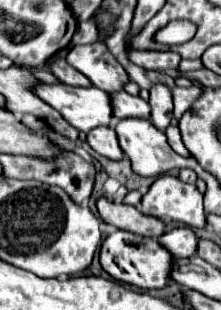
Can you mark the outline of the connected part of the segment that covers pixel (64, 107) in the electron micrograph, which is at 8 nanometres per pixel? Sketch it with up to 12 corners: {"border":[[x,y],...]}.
{"border":[[41,83],[35,93],[77,131],[111,125],[111,95]]}

